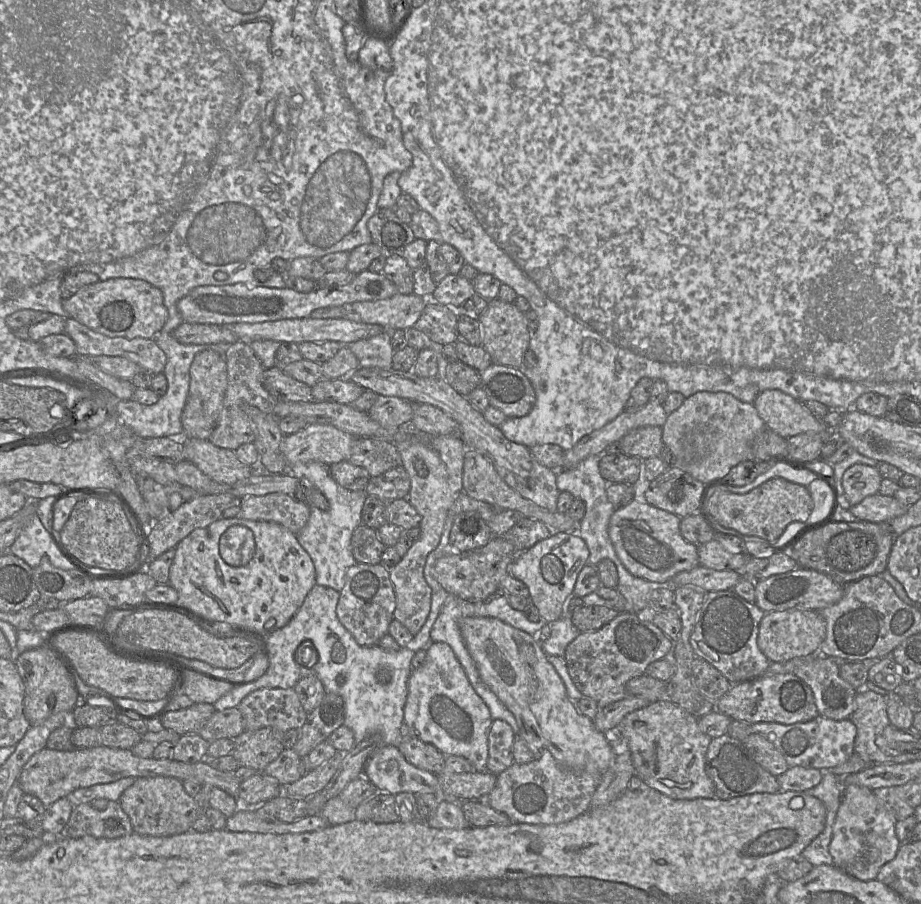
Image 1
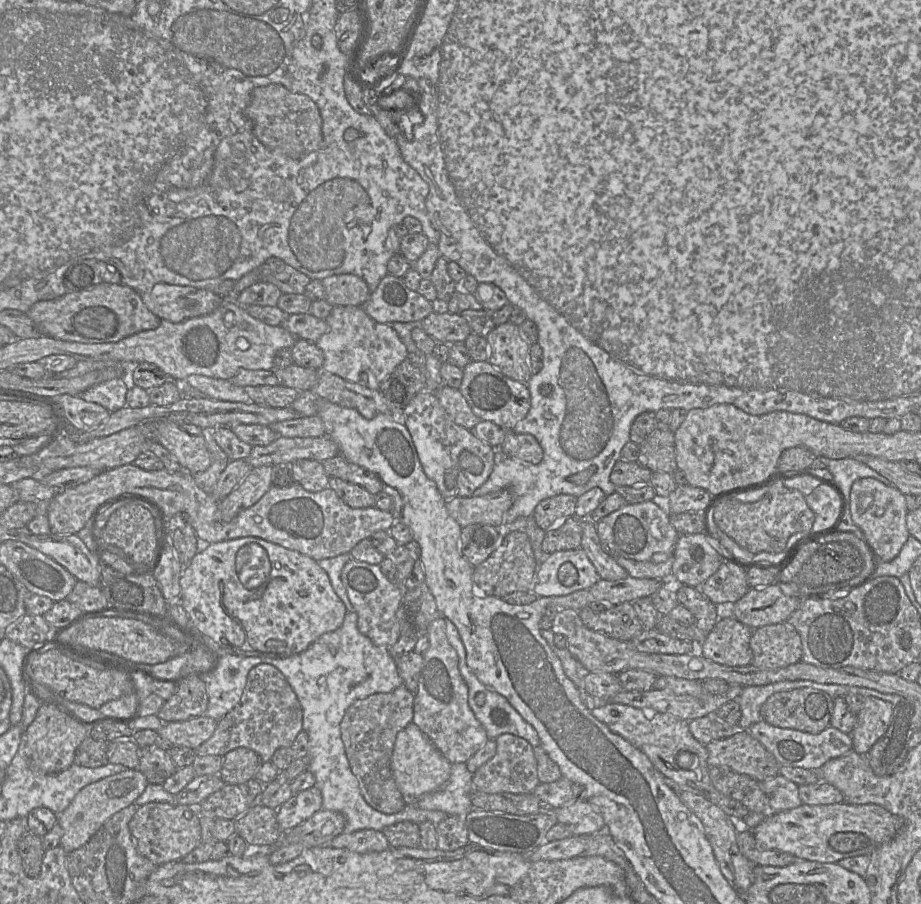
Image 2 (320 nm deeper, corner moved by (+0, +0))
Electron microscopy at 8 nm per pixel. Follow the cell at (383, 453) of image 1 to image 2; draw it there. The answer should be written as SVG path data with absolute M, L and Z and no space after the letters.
M340 454L327 459L322 464L329 477L339 478L359 485L373 495L376 495L383 489L383 483L375 473L347 461Z

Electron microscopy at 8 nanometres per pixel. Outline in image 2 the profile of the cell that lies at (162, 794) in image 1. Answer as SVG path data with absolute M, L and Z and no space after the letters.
M149 802L139 806L129 830L137 850L157 866L182 860L202 842L199 810L178 803Z

